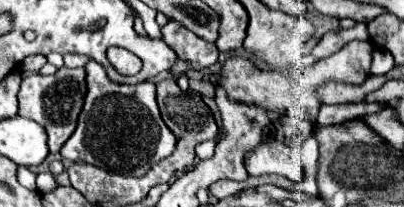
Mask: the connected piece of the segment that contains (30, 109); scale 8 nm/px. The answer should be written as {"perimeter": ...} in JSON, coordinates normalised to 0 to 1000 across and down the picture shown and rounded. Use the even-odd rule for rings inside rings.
{"perimeter":[[[149,329],[139,357],[129,367],[104,367],[104,357],[74,357],[54,377],[50,406],[50,444],[45,444],[45,551],[54,570],[74,570],[84,589],[94,589],[99,609],[109,609],[114,647],[119,647],[119,715],[129,744],[144,744],[153,696],[178,657],[183,618],[188,618],[188,580],[193,551],[203,531],[208,502],[208,464],[213,464],[213,396],[208,396],[208,329]]]}

